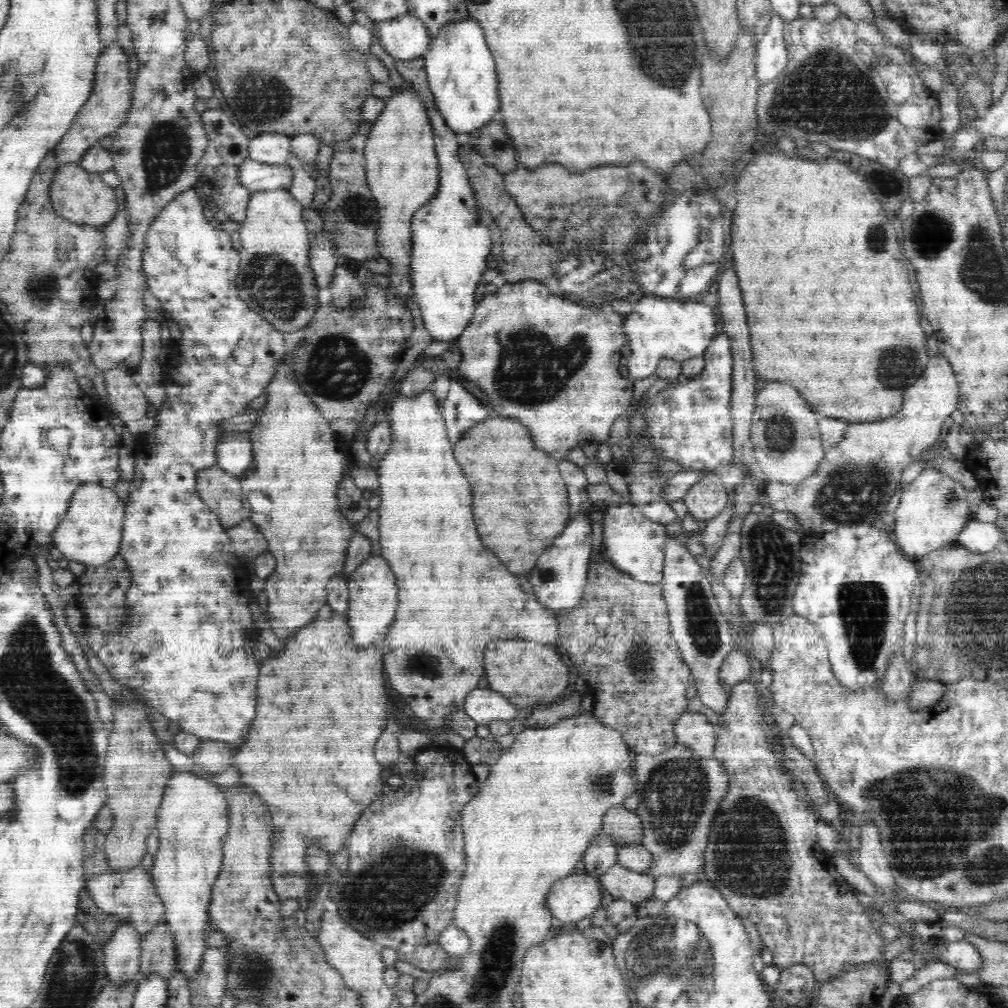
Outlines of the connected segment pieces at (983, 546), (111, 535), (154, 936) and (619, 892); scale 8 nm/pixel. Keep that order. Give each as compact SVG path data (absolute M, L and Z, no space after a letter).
M972 518L962 530L957 544L972 553L988 553L1002 540L1002 532L995 523L980 522Z
M87 481L75 490L62 522L56 526L53 544L67 560L85 566L104 565L119 554L124 520L125 505L115 490L105 488L96 481Z
M167 922L158 923L141 939L140 960L139 973L142 977L158 974L166 982L172 977L176 971L175 946L173 931Z
M620 864L611 865L602 874L601 881L614 899L627 900L635 905L653 898L656 888L654 876L646 872L634 872Z

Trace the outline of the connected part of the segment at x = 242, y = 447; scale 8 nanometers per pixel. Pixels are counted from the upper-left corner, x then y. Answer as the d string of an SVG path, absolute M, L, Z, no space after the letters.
M247 433L224 434L218 444L216 466L226 472L240 476L252 467L253 444Z

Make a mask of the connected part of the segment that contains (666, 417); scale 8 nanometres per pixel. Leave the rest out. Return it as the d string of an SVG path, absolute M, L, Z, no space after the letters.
M724 332L715 336L709 347L702 354L705 358L705 367L696 377L691 377L684 383L672 384L668 390L658 392L644 412L648 424L650 424L650 440L654 454L660 452L664 458L678 463L688 471L707 469L714 471L719 466L733 461L733 419L731 412L733 358L731 357L730 340L724 336Z

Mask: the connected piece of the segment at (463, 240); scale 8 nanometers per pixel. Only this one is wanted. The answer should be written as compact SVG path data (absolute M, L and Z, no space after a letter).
M423 57L410 60L395 59L398 73L418 93L426 107L430 126L434 131L435 150L439 160L440 188L433 200L422 206L412 220L411 280L414 281L414 302L420 308L423 324L433 340L456 341L474 316L474 293L488 268L490 258L490 228L484 223L475 206L475 196L459 160L461 138L445 123L437 111L436 100L430 92Z

